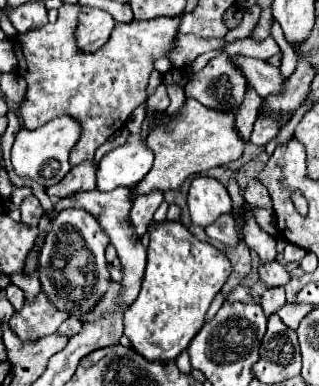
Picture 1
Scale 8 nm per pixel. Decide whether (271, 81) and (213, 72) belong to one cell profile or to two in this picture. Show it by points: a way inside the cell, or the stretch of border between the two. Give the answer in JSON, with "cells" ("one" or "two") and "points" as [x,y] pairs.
{"cells":"two","points":[[229,57],[230,61],[244,74],[247,86]]}

